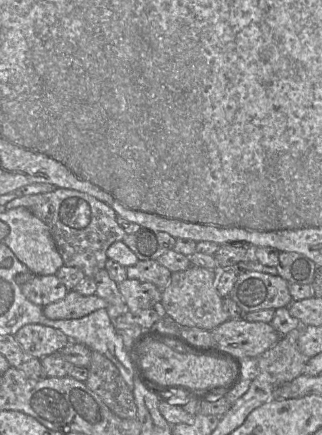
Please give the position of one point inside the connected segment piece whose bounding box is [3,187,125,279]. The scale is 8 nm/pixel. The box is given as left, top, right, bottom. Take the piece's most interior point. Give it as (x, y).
(82, 227)

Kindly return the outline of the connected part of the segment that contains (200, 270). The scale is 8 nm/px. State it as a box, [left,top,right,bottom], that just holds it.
[159,265,230,331]

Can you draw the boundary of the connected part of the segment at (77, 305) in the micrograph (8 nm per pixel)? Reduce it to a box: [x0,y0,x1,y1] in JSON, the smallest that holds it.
[43,290,107,320]

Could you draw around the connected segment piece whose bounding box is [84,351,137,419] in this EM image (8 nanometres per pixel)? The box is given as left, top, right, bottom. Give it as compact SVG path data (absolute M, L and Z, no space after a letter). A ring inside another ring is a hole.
M92 351L88 377L84 382L107 407L121 418L137 418L137 407L132 391L118 368L104 355Z

